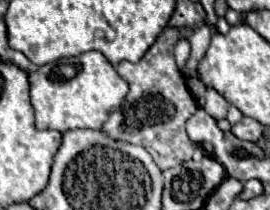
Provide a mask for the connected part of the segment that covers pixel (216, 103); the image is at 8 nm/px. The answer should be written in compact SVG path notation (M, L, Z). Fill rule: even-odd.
M208 88L204 110L206 110L214 120L222 120L222 118L226 118L228 102L226 102L226 98L224 98L224 96L220 96L214 88Z

